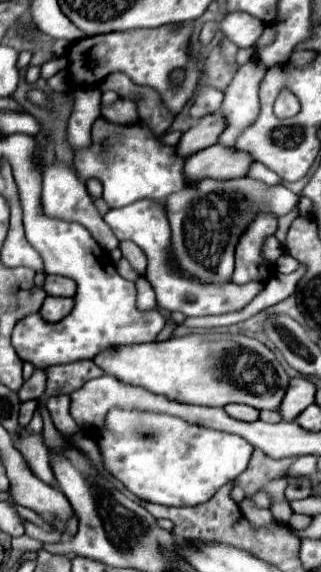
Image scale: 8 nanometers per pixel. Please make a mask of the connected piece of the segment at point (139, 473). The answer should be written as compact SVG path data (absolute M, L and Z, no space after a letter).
M112 408L106 416L106 424L98 430L100 450L104 450L106 468L136 496L148 502L164 506L196 506L196 500L208 500L226 482L234 480L250 462L254 446L244 438L228 432L208 430L202 426L192 426L180 418L168 414L144 414L138 410L116 410Z

